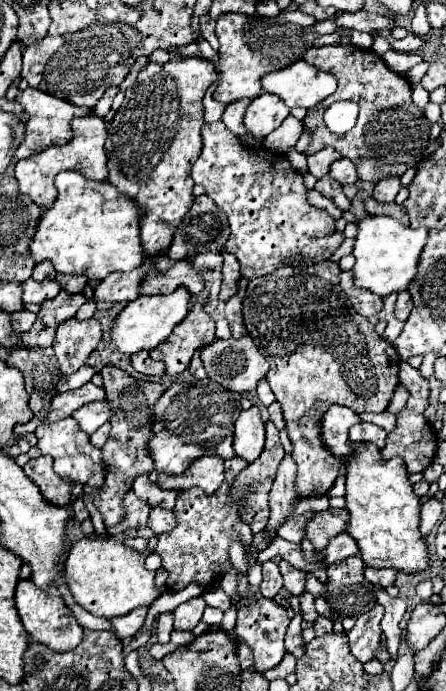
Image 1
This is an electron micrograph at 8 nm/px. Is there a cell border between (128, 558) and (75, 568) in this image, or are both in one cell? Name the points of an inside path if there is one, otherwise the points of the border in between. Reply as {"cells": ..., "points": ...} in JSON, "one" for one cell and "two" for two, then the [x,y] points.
{"cells":"one","points":[[101,563]]}

